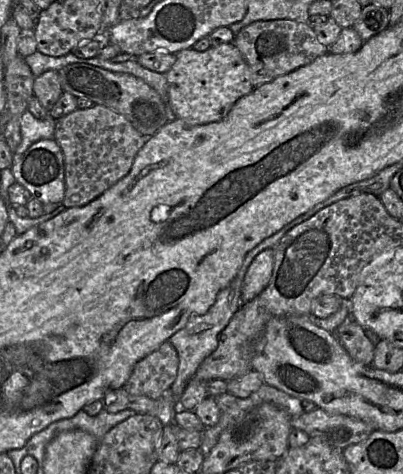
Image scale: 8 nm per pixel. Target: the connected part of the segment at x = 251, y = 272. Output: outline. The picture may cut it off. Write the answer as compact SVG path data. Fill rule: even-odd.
M265 249L249 265L243 279L241 303L255 299L268 285L273 271L274 249Z

